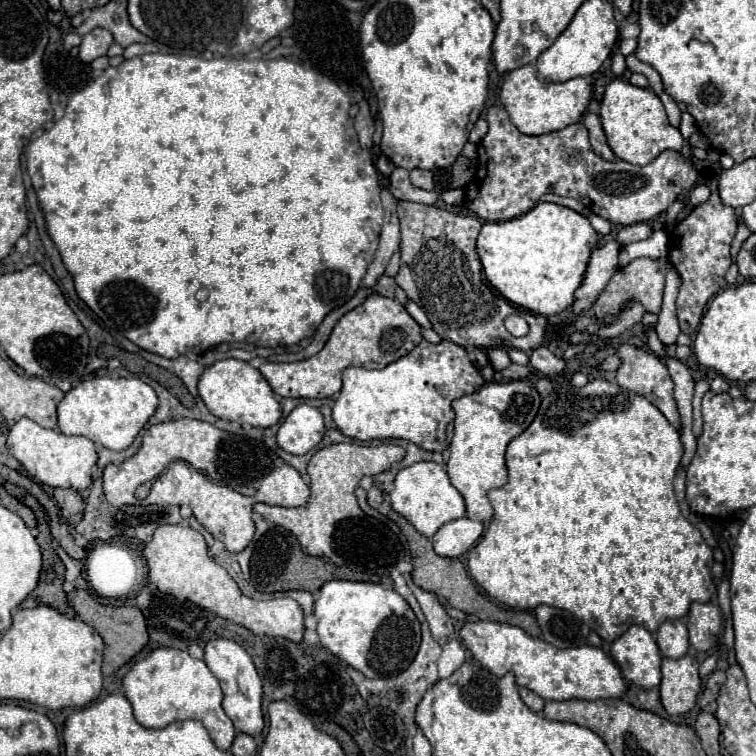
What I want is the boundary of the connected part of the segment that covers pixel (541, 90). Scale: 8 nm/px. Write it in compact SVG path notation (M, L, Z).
M522 65L520 69L510 71L500 89L500 101L506 107L510 121L524 135L544 135L580 121L580 117L588 109L590 97L592 97L592 87L584 77L576 77L564 83L548 83L548 81L540 83L536 67L532 65Z

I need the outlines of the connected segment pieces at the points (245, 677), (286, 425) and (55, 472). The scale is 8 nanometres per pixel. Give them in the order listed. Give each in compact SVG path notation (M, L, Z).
M212 639L204 647L204 663L214 673L214 677L220 681L224 701L222 707L226 715L232 719L236 731L258 735L264 729L264 715L262 715L262 681L260 675L252 663L252 657L230 639Z
M298 405L280 425L276 439L286 453L304 455L322 441L324 431L326 429L320 409L310 405Z
M20 419L8 435L8 451L26 467L28 475L48 487L84 491L92 483L92 469L98 461L96 445L86 437L68 437L60 429L44 429L36 421Z

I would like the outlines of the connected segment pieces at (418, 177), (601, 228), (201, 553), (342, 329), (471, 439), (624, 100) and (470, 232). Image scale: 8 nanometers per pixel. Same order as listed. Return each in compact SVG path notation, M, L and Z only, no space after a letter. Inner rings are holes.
M412 169L412 171L410 171L410 181L412 181L412 185L416 185L416 187L428 187L428 189L432 189L432 187L434 187L432 173L430 173L430 171Z
M590 213L588 219L590 219L592 227L594 227L598 233L602 233L602 235L608 235L608 233L610 233L610 223L608 223L604 217L600 217L600 215L596 215L596 213Z
M160 525L154 531L152 541L144 547L144 557L148 563L150 581L162 591L180 601L192 601L218 617L230 619L254 635L268 635L268 637L286 637L294 643L302 641L304 635L304 619L302 607L290 597L278 597L268 601L256 601L238 589L236 581L228 575L224 567L220 567L210 555L204 537L194 531L192 527L182 525Z
M370 295L362 305L346 313L334 327L324 349L298 363L264 361L258 371L266 377L272 391L280 397L324 399L342 389L342 371L350 365L364 369L382 369L408 355L422 341L422 327L408 315L402 303L380 295Z
M524 380L506 383L486 383L472 395L464 395L452 403L456 413L454 437L450 443L450 459L446 463L452 485L460 491L466 501L466 513L474 521L490 521L494 511L486 497L490 489L504 487L508 483L506 469L506 447L508 443L524 433L534 421L540 407L540 395Z
M614 79L606 87L606 95L600 105L600 121L610 149L622 161L634 165L646 165L666 149L674 149L674 151L682 149L682 135L674 125L670 125L658 95L650 89L636 87L628 81Z
M398 201L398 217L402 233L402 265L394 279L406 295L424 309L432 329L442 339L462 347L502 347L522 351L532 351L544 343L548 329L544 315L522 311L530 325L526 337L516 339L504 329L504 315L516 313L518 309L496 291L492 293L482 277L482 265L476 253L476 237L482 227L478 217L412 201Z

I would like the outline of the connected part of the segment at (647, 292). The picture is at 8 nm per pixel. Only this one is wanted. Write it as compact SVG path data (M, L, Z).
M640 257L634 259L632 263L628 263L626 267L620 267L614 277L608 281L606 289L600 293L600 297L594 303L594 313L596 317L604 317L604 315L614 315L618 313L626 303L634 301L644 305L648 311L652 313L660 313L660 305L662 305L662 289L664 289L664 275L670 269L670 263L666 259L648 259L648 257Z

